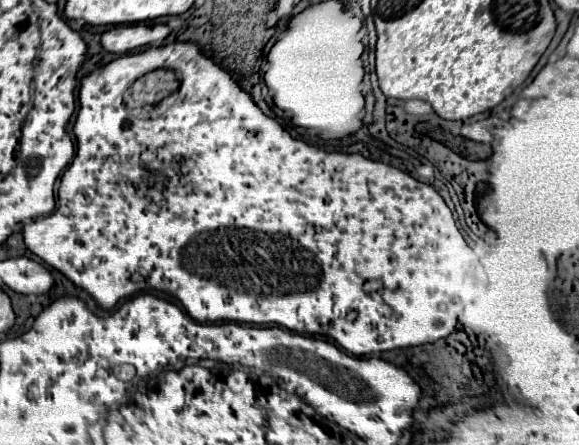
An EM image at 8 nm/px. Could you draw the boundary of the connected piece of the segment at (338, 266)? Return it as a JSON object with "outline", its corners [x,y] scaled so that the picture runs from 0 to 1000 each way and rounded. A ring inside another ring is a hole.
{"outline":[[[292,97],[278,106],[257,106],[240,119],[212,124],[195,133],[192,142],[161,155],[147,169],[136,187],[136,249],[126,281],[126,303],[133,308],[133,344],[123,371],[112,380],[102,429],[98,429],[98,465],[88,483],[67,488],[40,506],[40,542],[50,569],[78,582],[81,596],[98,604],[112,618],[130,645],[143,649],[161,667],[168,690],[190,701],[206,676],[233,663],[240,654],[268,649],[299,663],[316,681],[326,712],[337,721],[406,721],[406,726],[437,726],[437,730],[482,730],[509,748],[534,748],[534,753],[561,753],[582,780],[596,784],[613,802],[717,780],[731,771],[751,771],[755,762],[769,762],[782,748],[793,712],[793,690],[803,690],[803,622],[810,631],[810,649],[817,645],[820,627],[831,613],[827,578],[813,564],[803,546],[800,528],[793,524],[779,470],[769,461],[762,438],[744,420],[734,416],[710,393],[696,389],[686,375],[675,375],[661,362],[634,357],[617,344],[585,344],[585,339],[561,339],[541,326],[530,326],[516,312],[506,312],[475,267],[461,263],[437,227],[434,209],[423,209],[413,187],[382,155],[371,137],[364,137],[340,97]],[[268,155],[302,155],[313,164],[313,191],[306,204],[302,231],[275,263],[261,272],[244,272],[216,249],[212,240],[212,196],[223,196],[244,169],[268,160]],[[254,339],[254,366],[261,371],[247,389],[247,407],[226,416],[206,393],[206,375],[195,362],[195,348],[209,348],[209,362],[226,362],[240,371],[244,348]],[[323,353],[323,402],[320,407],[295,407],[295,366]]]}

